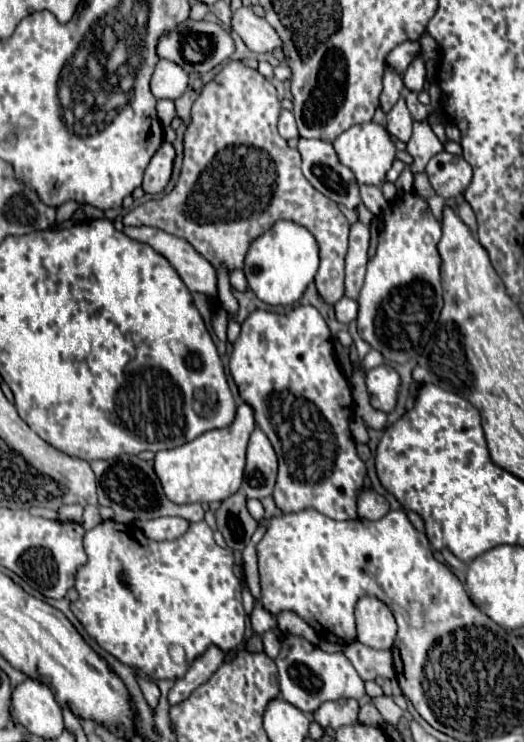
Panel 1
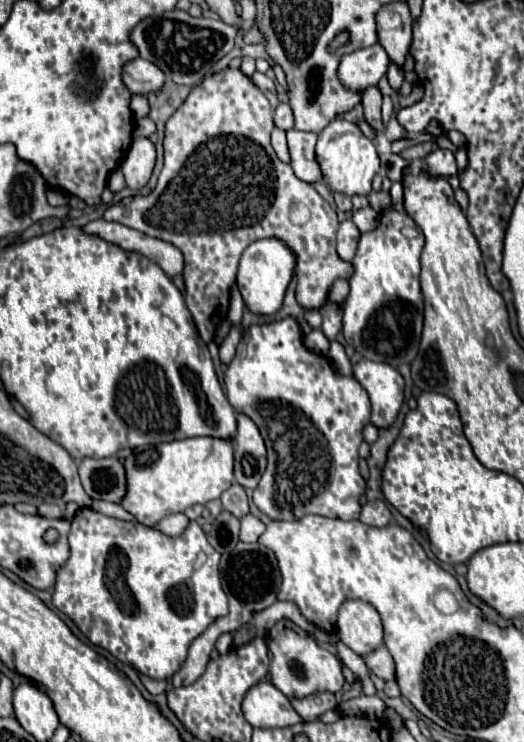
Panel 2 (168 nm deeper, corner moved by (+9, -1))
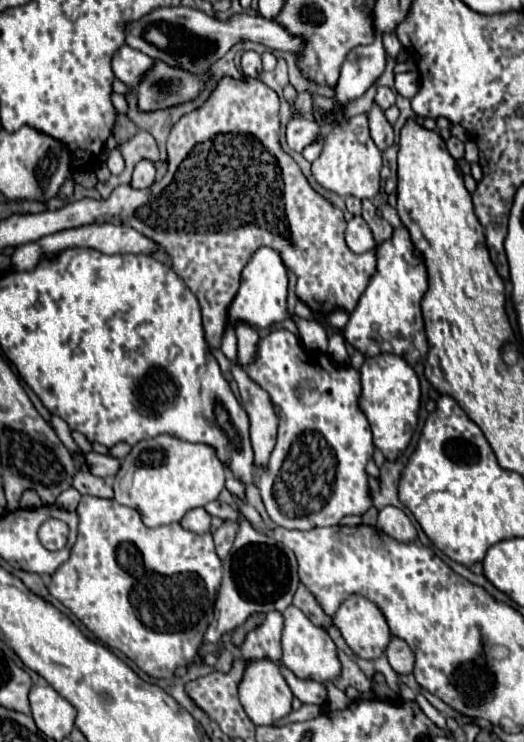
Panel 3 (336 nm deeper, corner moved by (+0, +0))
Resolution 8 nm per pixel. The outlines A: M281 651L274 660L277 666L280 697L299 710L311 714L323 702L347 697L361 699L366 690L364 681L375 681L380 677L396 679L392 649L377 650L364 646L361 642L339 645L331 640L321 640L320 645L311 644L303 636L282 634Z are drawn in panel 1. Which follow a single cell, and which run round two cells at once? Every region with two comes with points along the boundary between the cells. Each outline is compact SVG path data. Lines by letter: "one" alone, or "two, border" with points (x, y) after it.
A: two, border (319, 646), (328, 651), (340, 651), (363, 681)

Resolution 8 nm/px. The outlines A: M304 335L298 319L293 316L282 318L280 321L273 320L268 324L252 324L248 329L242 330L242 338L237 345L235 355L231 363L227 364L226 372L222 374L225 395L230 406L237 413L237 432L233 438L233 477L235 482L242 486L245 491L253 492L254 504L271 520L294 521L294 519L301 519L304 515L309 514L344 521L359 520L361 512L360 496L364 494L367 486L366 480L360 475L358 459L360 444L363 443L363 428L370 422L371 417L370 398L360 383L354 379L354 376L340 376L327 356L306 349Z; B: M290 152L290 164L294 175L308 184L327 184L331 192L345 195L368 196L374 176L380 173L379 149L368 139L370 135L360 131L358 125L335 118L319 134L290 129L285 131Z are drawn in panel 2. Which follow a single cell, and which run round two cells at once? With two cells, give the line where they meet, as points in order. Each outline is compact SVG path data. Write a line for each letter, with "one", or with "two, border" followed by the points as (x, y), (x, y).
A: two, border (237, 414), (242, 412), (257, 426), (266, 449), (265, 468), (257, 485), (251, 490)
B: two, border (317, 134), (314, 154), (325, 181)

